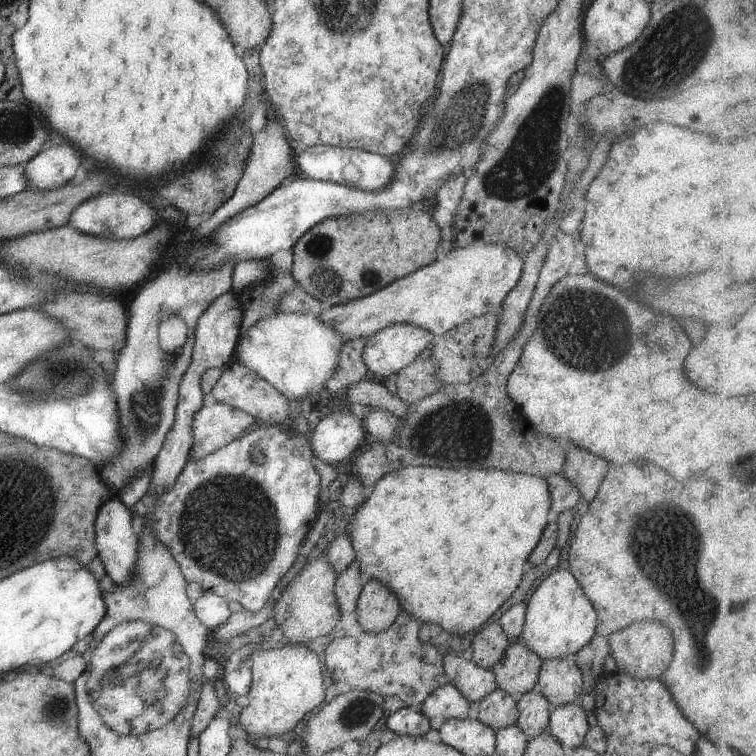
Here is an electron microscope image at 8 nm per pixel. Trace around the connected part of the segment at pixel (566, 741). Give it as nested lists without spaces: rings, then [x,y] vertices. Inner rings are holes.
[[[567,703],[551,708],[546,729],[567,751],[582,744],[588,725],[579,705]]]

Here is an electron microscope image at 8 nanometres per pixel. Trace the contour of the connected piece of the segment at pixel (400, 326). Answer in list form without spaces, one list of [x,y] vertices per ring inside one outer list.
[[[393,323],[366,338],[361,360],[368,368],[369,375],[387,376],[412,363],[416,356],[430,343],[431,339],[433,339],[433,335],[421,327],[407,323]]]

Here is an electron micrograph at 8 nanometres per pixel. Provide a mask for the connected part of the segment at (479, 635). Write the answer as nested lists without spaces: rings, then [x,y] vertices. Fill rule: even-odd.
[[[497,622],[490,623],[474,635],[466,655],[478,667],[491,669],[510,642]]]

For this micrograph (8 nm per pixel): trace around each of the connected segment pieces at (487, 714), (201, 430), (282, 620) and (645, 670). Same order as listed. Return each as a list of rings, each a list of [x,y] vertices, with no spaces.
[[[496,688],[479,701],[475,718],[496,731],[515,724],[517,715],[516,698]]]
[[[215,402],[209,406],[201,405],[195,412],[191,421],[192,441],[189,457],[195,461],[205,458],[219,447],[225,446],[229,441],[240,436],[247,430],[255,419],[242,410],[229,405]]]
[[[319,554],[315,558],[307,558],[301,570],[280,592],[271,617],[288,643],[303,645],[313,638],[327,634],[337,624],[340,614],[334,593],[336,576],[337,573],[326,558],[321,558]]]
[[[637,621],[608,637],[610,654],[618,672],[636,679],[659,679],[672,657],[672,634],[667,626],[655,621]]]

